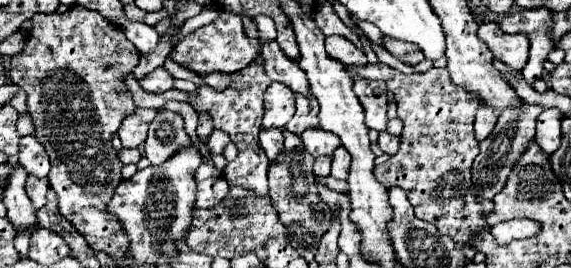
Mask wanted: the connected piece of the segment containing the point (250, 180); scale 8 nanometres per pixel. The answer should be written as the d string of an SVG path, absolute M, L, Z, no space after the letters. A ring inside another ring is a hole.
M250 63L250 67L234 73L232 75L232 85L226 91L218 93L212 87L204 85L204 87L196 89L194 97L190 93L178 91L178 89L170 89L170 91L166 91L166 95L146 95L142 91L140 83L134 81L133 73L124 79L124 83L126 83L126 87L132 93L132 99L134 99L136 107L162 109L162 105L166 101L174 99L174 101L186 101L186 103L190 103L198 115L208 113L214 129L220 129L220 131L228 133L230 139L232 139L232 143L236 143L236 147L238 147L238 157L224 167L224 179L230 185L240 185L240 187L246 187L246 189L252 189L258 195L266 195L268 193L268 175L266 173L268 173L270 161L268 161L266 153L262 151L262 147L258 143L258 133L260 133L260 123L262 123L262 113L264 113L264 107L262 107L264 93L270 87L272 81L270 81L270 77L266 77L266 71L264 71L262 65Z

